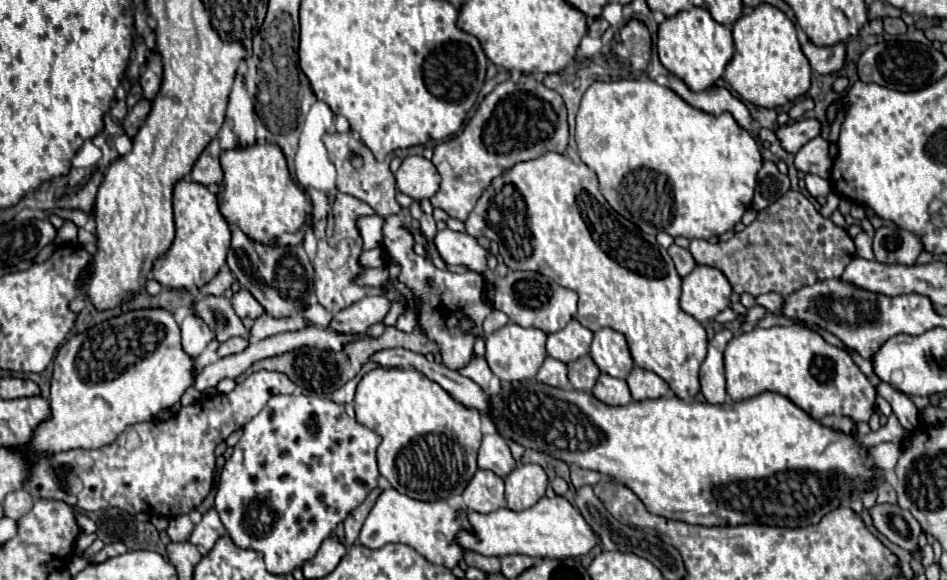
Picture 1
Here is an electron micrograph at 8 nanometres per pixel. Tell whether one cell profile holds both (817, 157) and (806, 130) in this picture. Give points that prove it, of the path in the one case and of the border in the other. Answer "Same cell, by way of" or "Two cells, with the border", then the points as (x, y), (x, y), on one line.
Two cells, with the border (795, 155), (807, 142), (821, 135)

